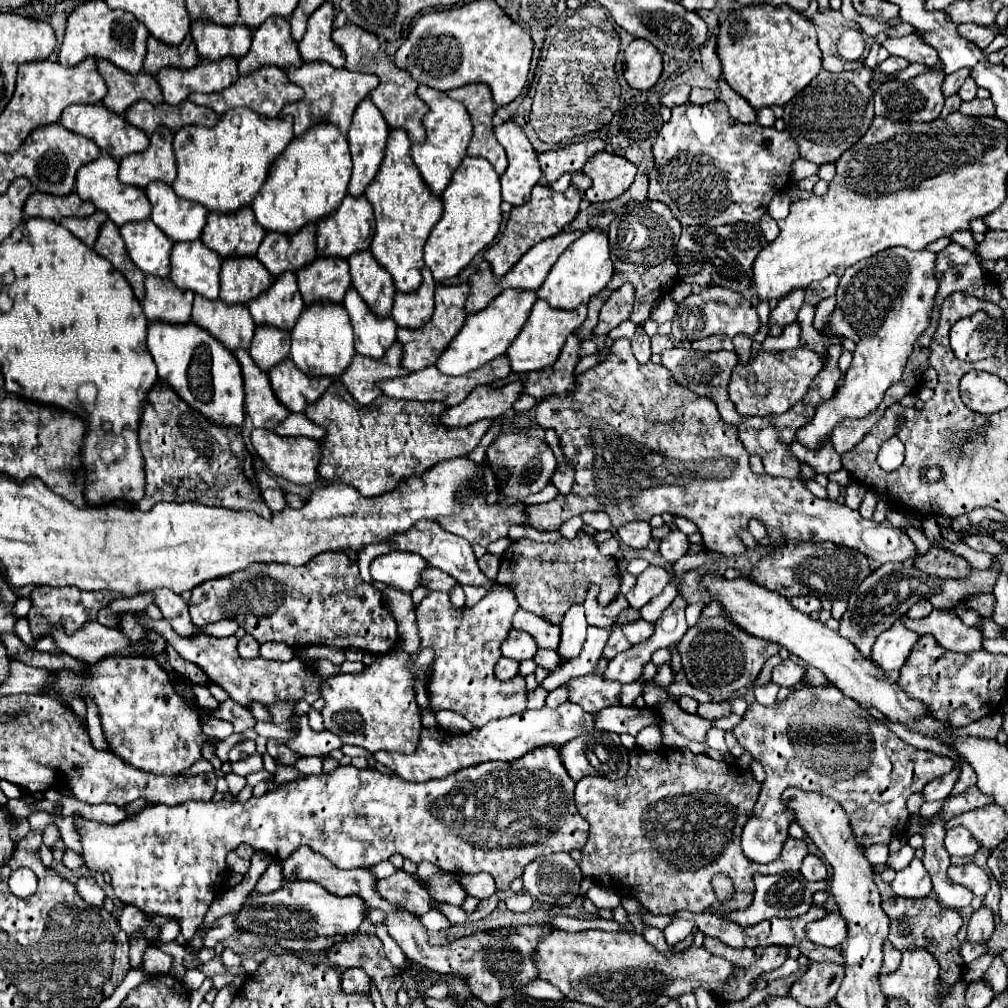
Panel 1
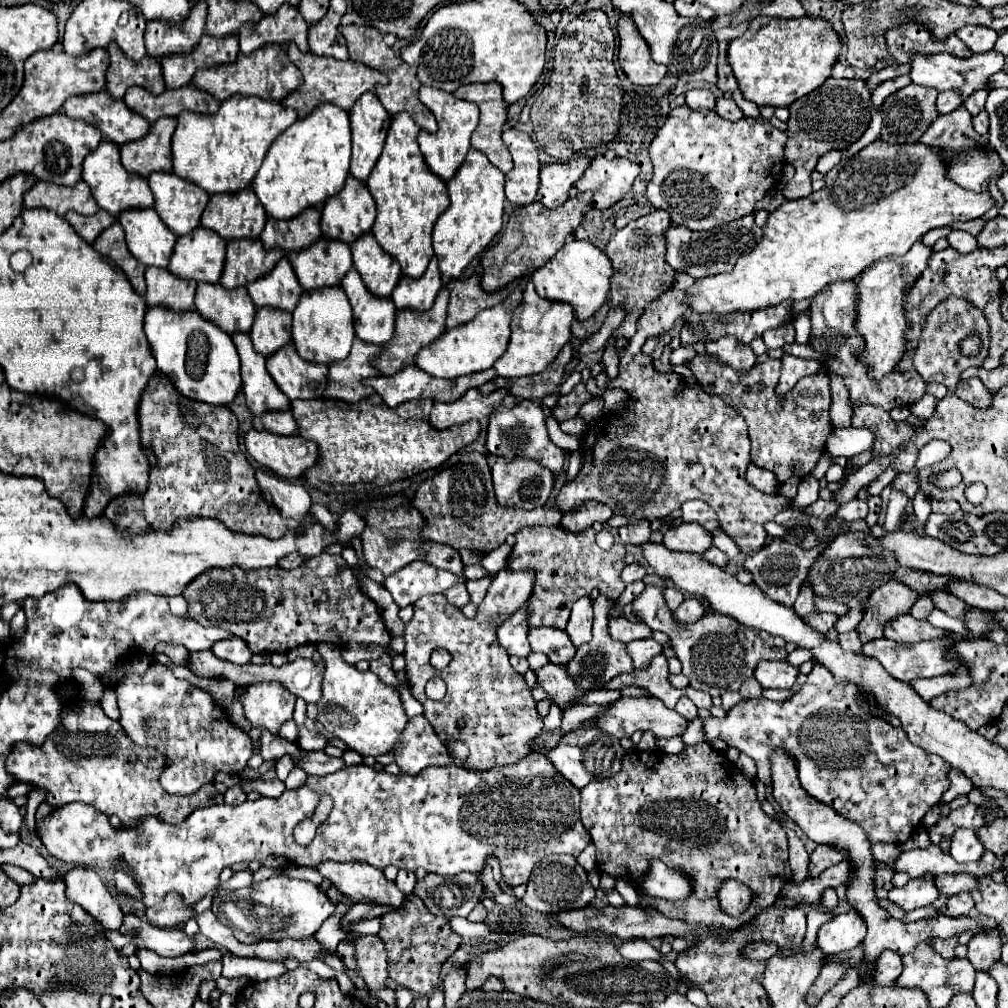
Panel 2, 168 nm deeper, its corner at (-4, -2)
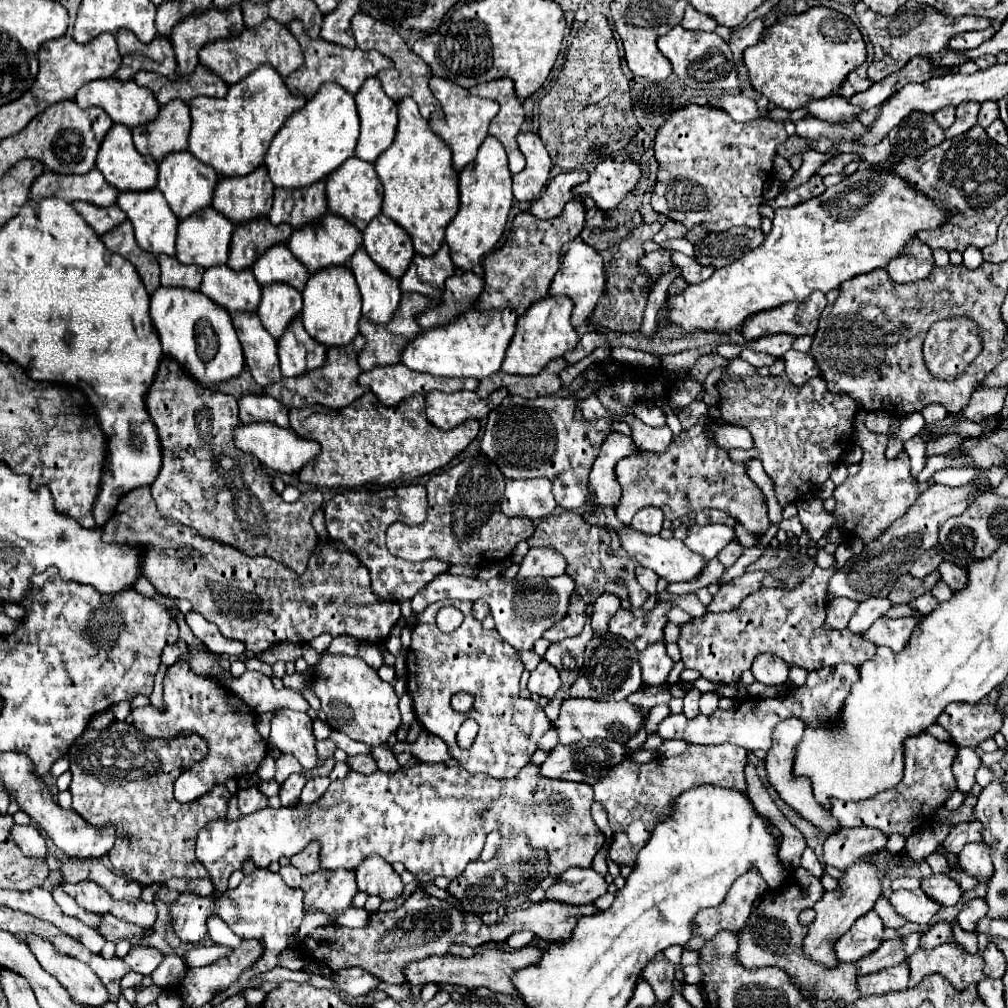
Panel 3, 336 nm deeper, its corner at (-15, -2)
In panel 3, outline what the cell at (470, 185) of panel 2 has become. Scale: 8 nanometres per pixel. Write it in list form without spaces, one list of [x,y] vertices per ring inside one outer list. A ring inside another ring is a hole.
[[[487,137],[479,147],[475,161],[471,161],[459,173],[459,195],[461,205],[457,215],[447,225],[445,241],[451,249],[451,259],[455,267],[471,271],[477,263],[481,263],[485,253],[489,253],[501,239],[507,225],[509,209],[513,205],[511,171],[507,167],[507,155],[503,145],[495,137]]]

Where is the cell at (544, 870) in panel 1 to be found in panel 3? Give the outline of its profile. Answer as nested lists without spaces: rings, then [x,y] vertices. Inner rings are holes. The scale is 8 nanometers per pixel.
[[[569,867],[545,891],[545,899],[563,901],[567,905],[589,905],[603,893],[607,893],[603,875],[599,875],[591,867]]]

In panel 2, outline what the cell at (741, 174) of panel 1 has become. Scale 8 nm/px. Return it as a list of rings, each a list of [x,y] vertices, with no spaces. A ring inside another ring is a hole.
[[[676,107],[670,111],[666,123],[658,129],[656,137],[650,143],[650,159],[654,165],[654,175],[648,183],[648,199],[656,209],[664,209],[670,213],[672,223],[692,229],[692,231],[708,231],[718,225],[730,223],[744,215],[750,215],[754,205],[776,187],[782,169],[784,169],[784,143],[786,133],[778,131],[770,125],[770,121],[756,119],[740,119],[728,121],[718,113],[708,109],[688,109]]]

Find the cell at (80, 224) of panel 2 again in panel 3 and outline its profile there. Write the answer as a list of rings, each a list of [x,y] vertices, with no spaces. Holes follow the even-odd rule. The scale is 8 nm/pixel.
[[[75,201],[73,207],[95,229],[97,235],[105,235],[107,231],[111,231],[113,227],[121,225],[127,219],[127,215],[119,209],[119,205],[111,205],[107,209],[99,209],[95,205],[87,205],[85,201]]]

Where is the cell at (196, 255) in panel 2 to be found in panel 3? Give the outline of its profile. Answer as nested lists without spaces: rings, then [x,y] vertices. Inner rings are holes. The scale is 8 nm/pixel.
[[[203,209],[203,213],[197,213],[191,217],[191,221],[181,221],[177,229],[177,259],[183,265],[199,265],[203,269],[211,269],[217,265],[225,265],[229,259],[229,243],[233,235],[235,225],[227,221],[227,217],[219,217],[219,213],[211,209]]]

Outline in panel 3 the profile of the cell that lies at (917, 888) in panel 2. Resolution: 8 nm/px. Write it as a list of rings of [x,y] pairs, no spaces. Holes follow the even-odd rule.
[[[923,889],[893,891],[889,895],[889,901],[899,915],[903,915],[911,923],[919,923],[919,925],[927,925],[931,921],[931,917],[939,911],[939,901],[927,897],[927,893],[923,893]]]

